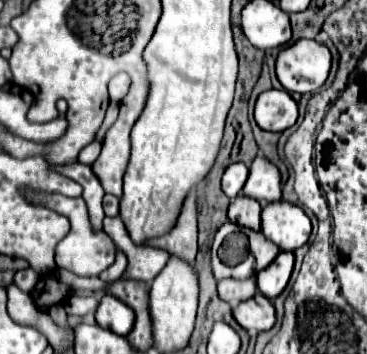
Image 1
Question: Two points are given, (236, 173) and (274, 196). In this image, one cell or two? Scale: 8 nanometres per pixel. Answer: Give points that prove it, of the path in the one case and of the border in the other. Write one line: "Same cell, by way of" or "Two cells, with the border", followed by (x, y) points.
Two cells, with the border (240, 195), (240, 192), (242, 192), (242, 188), (244, 187), (244, 184), (246, 183), (246, 180), (249, 176), (249, 167)

